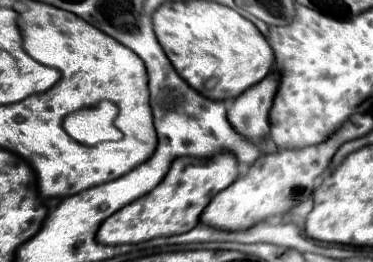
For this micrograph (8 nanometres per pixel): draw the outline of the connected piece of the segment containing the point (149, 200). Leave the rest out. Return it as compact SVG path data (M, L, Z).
M215 154L213 158L177 158L165 180L149 194L111 214L97 230L101 244L137 244L159 236L183 234L199 224L201 212L211 198L225 190L237 178L237 160L231 154Z

